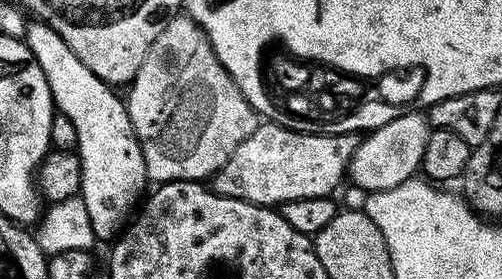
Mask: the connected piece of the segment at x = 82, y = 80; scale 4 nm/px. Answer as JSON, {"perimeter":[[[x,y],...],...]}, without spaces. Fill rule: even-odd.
{"perimeter":[[[39,21],[31,22],[24,40],[50,85],[53,106],[73,122],[78,132],[76,152],[82,165],[80,198],[86,204],[91,229],[99,242],[111,242],[121,234],[131,216],[131,205],[139,202],[144,185],[148,183],[145,158],[127,104],[113,93],[111,84],[102,82],[79,61],[52,27]]]}

